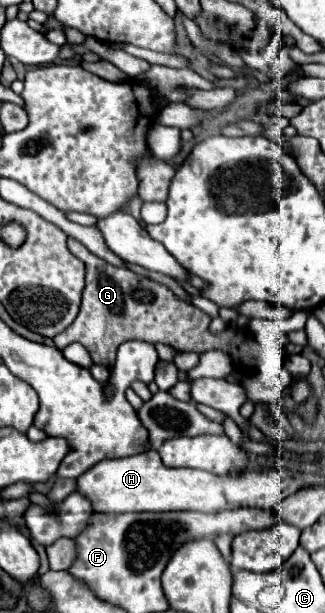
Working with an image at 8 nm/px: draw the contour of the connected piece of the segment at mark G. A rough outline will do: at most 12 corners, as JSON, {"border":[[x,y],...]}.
{"border":[[68,238],[86,264],[82,306],[54,338],[114,368],[122,342],[226,352],[244,376],[260,350],[242,328]]}

